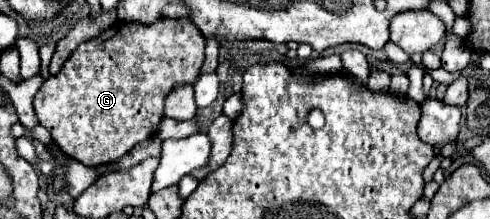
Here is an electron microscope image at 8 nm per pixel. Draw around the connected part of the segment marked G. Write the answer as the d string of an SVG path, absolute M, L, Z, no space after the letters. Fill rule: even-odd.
M163 17L163 19L159 19L159 21L155 21L155 23L151 23L151 25L143 25L143 23L137 23L137 21L119 21L119 23L115 23L113 27L109 27L107 31L103 31L101 35L97 35L97 37L89 39L89 41L83 41L83 43L73 51L73 55L63 63L61 71L59 71L57 75L47 77L47 81L45 81L43 87L37 91L35 101L33 101L33 105L35 105L35 115L37 115L39 123L51 133L53 143L55 143L65 155L69 155L71 159L75 159L75 161L79 161L79 163L90 167L99 167L99 165L113 163L113 161L121 159L125 153L129 153L133 145L137 145L139 141L149 139L149 137L155 135L157 123L159 123L161 117L163 117L163 101L165 101L167 93L169 93L175 85L195 83L195 81L197 81L199 69L201 69L203 59L205 59L203 49L205 49L205 37L201 35L201 31L199 31L199 29L191 23L191 19L187 19L187 17L183 17L183 19L167 19L167 17Z

